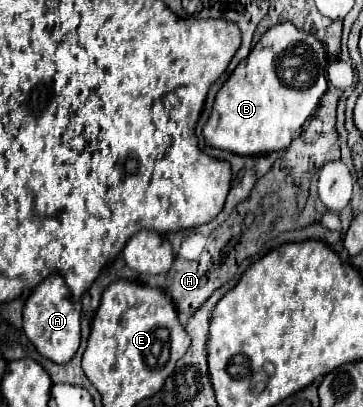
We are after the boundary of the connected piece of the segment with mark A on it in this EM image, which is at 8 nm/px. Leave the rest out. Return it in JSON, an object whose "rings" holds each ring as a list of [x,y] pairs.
{"rings":[[[51,275],[47,277],[47,281],[39,283],[29,295],[23,309],[23,331],[43,357],[55,363],[67,363],[79,349],[81,339],[79,319],[81,319],[81,303],[73,299],[73,295],[63,283],[63,277]]]}

